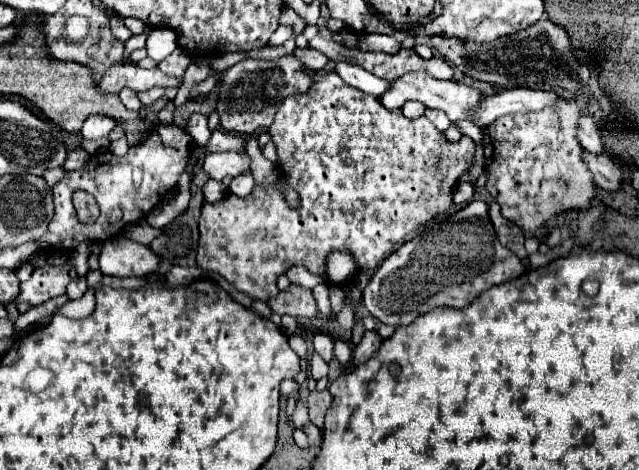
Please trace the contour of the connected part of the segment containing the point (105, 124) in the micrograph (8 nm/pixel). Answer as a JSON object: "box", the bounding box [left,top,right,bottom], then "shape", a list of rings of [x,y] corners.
{"box":[81,114,115,140],"shape":[[[91,114],[83,128],[81,134],[85,140],[101,140],[105,136],[109,136],[109,132],[115,128],[115,120],[111,120],[109,116],[101,116],[101,114]]]}

